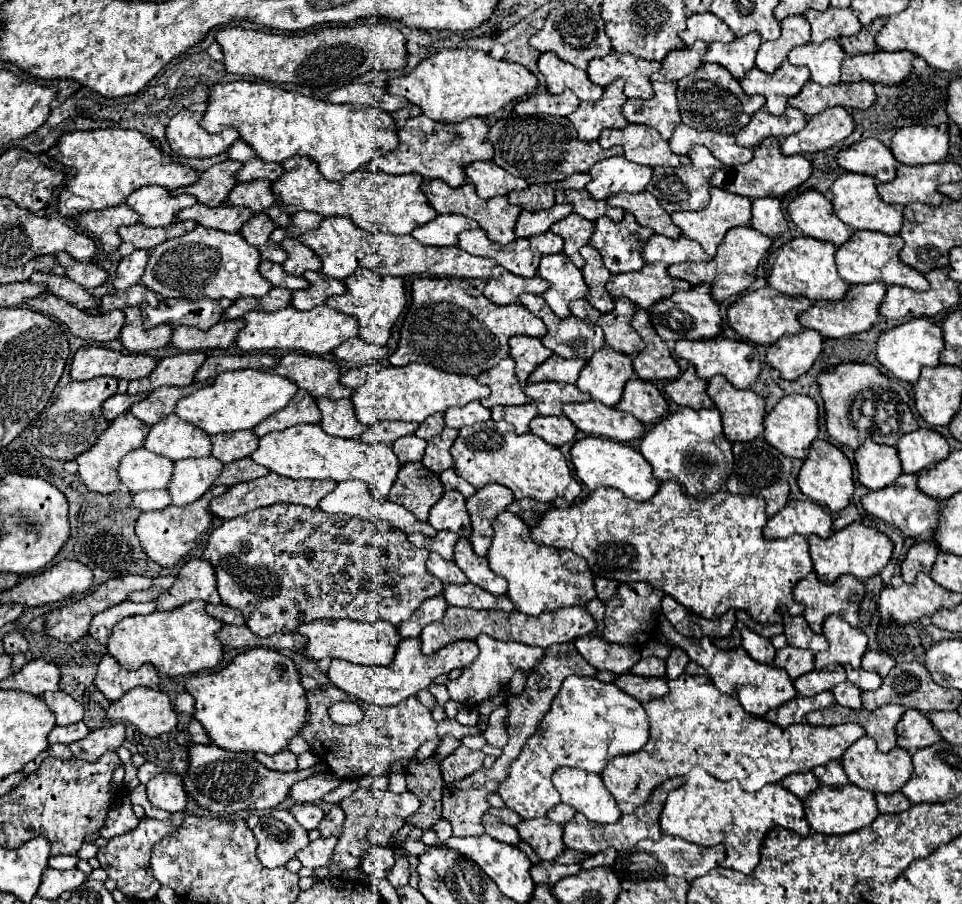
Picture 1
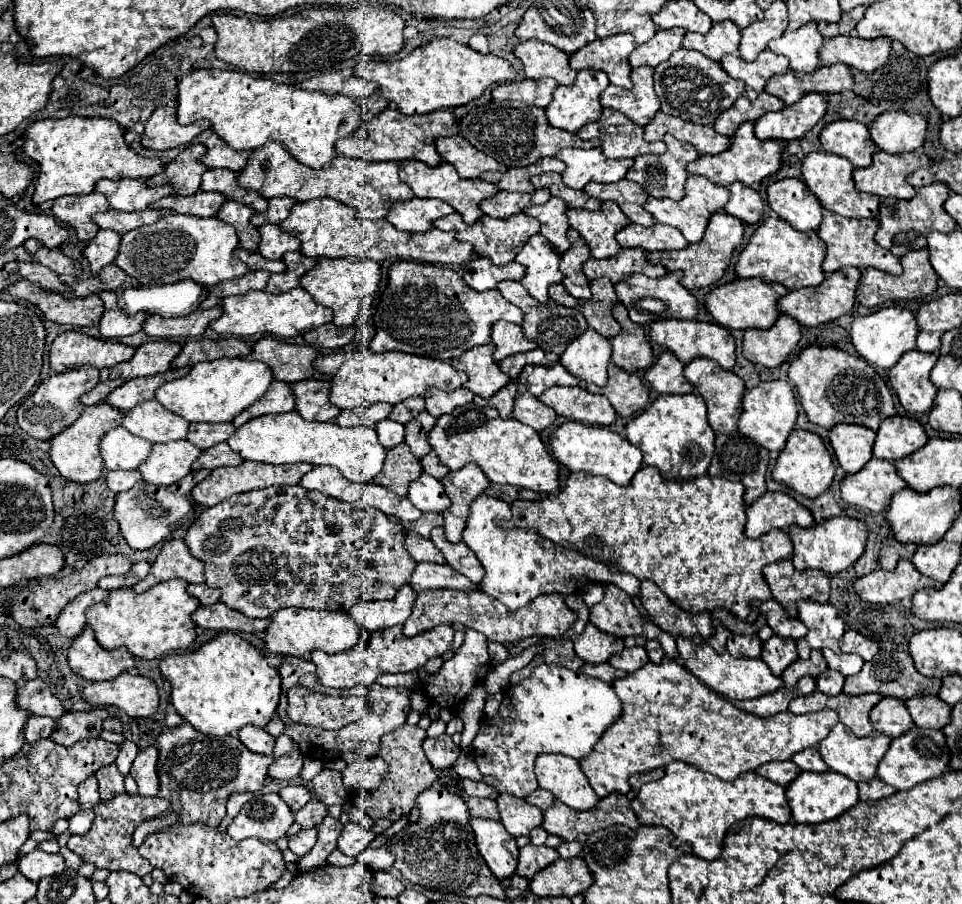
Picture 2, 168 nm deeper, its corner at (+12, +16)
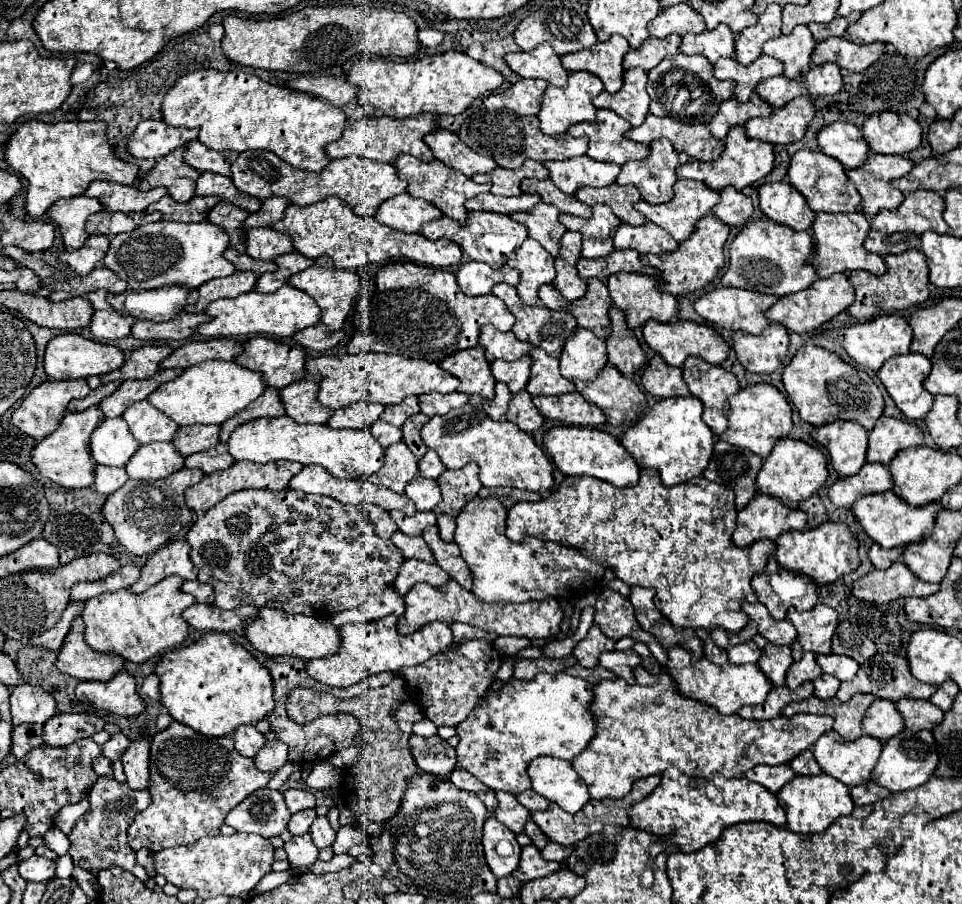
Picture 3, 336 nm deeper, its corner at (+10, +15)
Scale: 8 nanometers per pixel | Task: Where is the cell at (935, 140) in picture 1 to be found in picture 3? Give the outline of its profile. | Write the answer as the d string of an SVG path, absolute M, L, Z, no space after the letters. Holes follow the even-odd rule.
M874 113L862 125L862 135L874 153L906 155L920 147L922 125L906 113Z

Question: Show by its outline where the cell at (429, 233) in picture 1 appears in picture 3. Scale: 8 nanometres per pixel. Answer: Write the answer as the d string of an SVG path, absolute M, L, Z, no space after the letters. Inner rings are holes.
M408 193L390 197L380 205L376 213L376 219L380 223L406 233L418 233L424 223L440 217L442 217L440 209L436 209L430 201L410 197Z

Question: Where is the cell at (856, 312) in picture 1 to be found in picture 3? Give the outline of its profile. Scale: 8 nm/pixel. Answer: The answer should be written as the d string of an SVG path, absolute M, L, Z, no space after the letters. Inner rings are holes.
M838 273L838 275L832 275L828 279L816 279L804 291L798 291L798 293L786 295L786 297L780 297L778 303L774 303L766 311L766 317L770 321L782 323L792 333L806 333L806 331L812 331L812 329L820 327L822 323L830 321L834 315L846 311L852 305L852 301L854 301L852 283L848 281L848 275L846 273Z

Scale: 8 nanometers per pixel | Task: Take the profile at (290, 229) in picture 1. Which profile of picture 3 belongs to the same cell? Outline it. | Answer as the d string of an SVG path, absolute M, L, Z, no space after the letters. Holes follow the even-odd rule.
M284 197L264 199L260 213L252 213L252 215L244 221L244 227L246 227L246 229L272 227L276 221L280 221L280 219L284 217L284 211L286 211L288 205L290 205L290 201L284 199Z

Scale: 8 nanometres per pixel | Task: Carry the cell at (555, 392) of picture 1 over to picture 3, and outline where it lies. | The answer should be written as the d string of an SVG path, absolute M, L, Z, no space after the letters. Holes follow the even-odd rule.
M538 347L530 351L532 357L532 373L530 381L526 385L526 391L536 397L536 395L564 395L572 393L576 387L572 381L564 379L558 371L558 359L546 355Z

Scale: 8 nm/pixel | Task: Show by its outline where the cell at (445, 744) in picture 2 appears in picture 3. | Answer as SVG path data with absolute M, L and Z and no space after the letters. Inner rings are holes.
M438 735L432 737L410 737L410 749L414 755L416 765L424 773L436 773L438 777L448 777L456 769L456 749L440 739Z

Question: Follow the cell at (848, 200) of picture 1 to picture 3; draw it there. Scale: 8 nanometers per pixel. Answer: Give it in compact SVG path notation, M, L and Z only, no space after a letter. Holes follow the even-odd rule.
M810 149L796 151L792 161L790 161L788 177L790 177L790 183L806 197L810 209L816 211L816 213L818 211L826 211L826 213L856 213L858 207L862 205L862 197L858 195L856 187L846 177L846 171L844 171L842 163L836 161L834 157L824 155L822 151L810 151Z

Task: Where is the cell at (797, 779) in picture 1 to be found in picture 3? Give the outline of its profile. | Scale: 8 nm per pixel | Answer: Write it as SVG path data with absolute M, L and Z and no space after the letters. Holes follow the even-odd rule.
M758 765L758 767L750 769L748 773L744 773L744 777L748 777L754 783L764 785L772 793L778 793L788 781L792 781L796 777L796 773L792 771L790 765L778 765L778 767Z

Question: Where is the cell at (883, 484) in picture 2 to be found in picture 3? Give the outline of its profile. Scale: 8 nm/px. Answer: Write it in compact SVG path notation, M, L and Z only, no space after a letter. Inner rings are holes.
M866 463L858 475L840 477L828 489L828 495L836 507L850 507L860 497L882 493L882 491L892 491L892 489L894 489L894 481L890 477L888 467L880 463Z

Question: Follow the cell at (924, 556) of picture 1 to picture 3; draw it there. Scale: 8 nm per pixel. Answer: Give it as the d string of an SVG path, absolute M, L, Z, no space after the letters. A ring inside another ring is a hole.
M872 545L868 551L868 557L876 569L888 569L894 561L902 559L904 547L894 547L894 549L880 549L880 545Z

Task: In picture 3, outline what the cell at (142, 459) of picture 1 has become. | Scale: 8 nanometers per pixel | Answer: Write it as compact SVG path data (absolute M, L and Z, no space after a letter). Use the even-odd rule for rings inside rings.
M104 419L90 437L90 453L98 465L124 467L140 443L132 437L128 425L118 419Z

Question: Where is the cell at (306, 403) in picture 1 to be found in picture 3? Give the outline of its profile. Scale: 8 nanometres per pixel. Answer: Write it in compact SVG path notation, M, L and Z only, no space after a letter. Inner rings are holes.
M266 387L264 389L264 395L260 395L246 409L242 409L240 413L236 413L230 421L226 421L222 425L220 441L228 441L230 439L230 433L238 425L242 425L242 423L248 423L248 421L258 419L258 417L282 417L282 415L286 415L286 411L284 411L284 405L280 401L280 393L276 389L272 389L272 387Z

